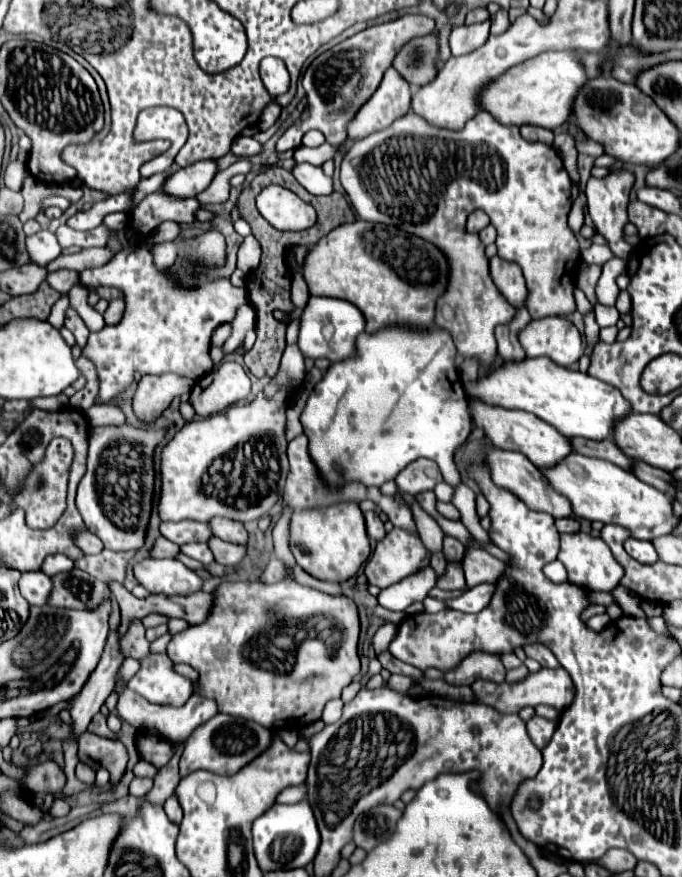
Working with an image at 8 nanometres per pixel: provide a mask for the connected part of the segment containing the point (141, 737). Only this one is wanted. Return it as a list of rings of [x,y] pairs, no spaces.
[[[137,733],[135,745],[141,759],[153,763],[155,767],[163,767],[173,757],[173,745],[167,741],[159,741],[157,737],[149,733]]]

